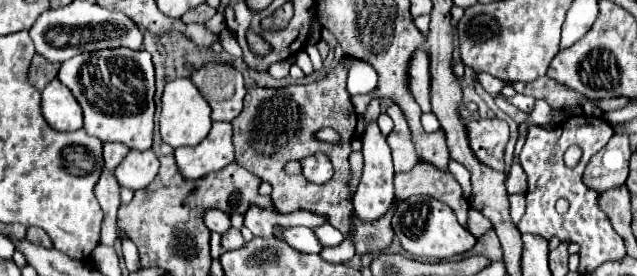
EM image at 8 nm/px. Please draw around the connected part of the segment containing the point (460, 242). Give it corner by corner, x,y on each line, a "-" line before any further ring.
410,196
406,200
398,200
392,216
392,228
402,248
422,258
452,258
470,250
476,244
476,238
468,232
468,228
458,224
454,212
450,212
450,206
442,204
440,200
434,200
432,196

